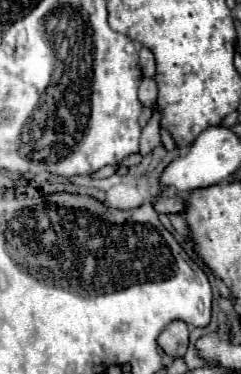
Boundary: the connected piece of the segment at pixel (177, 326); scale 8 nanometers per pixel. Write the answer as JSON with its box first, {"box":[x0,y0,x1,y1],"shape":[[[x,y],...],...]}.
{"box":[157,321,189,357],"shape":[[[171,321],[163,333],[157,339],[159,347],[171,355],[171,357],[183,357],[185,349],[189,345],[189,331],[187,331],[187,323],[183,321]]]}

